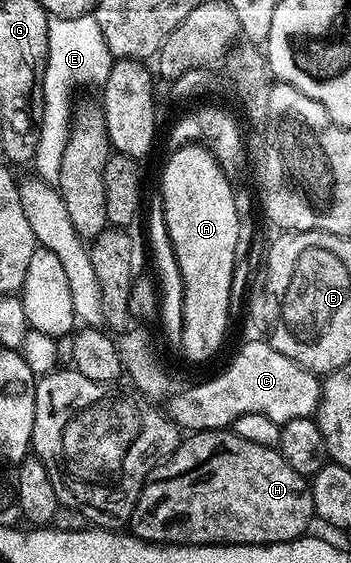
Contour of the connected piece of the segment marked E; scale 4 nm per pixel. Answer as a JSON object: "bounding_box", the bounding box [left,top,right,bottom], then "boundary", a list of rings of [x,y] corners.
{"bounding_box":[33,17,113,183],"boundary":[[[52,17],[47,23],[47,66],[43,68],[43,121],[39,124],[39,146],[35,152],[33,169],[36,169],[38,180],[55,183],[61,175],[61,161],[65,159],[65,149],[71,139],[73,130],[73,113],[71,115],[71,100],[75,97],[75,89],[82,85],[102,87],[109,79],[109,71],[113,58],[105,39],[101,35],[101,27],[96,19],[72,20],[71,18]]]}

